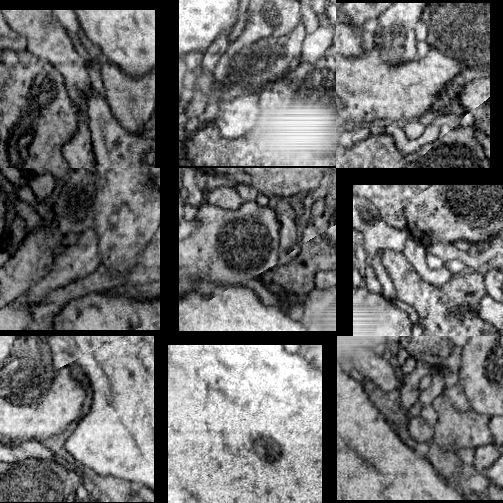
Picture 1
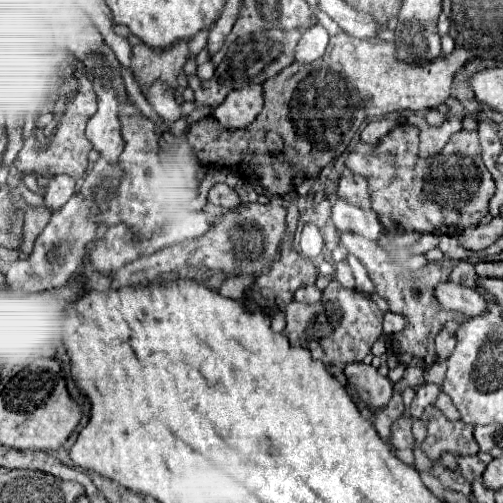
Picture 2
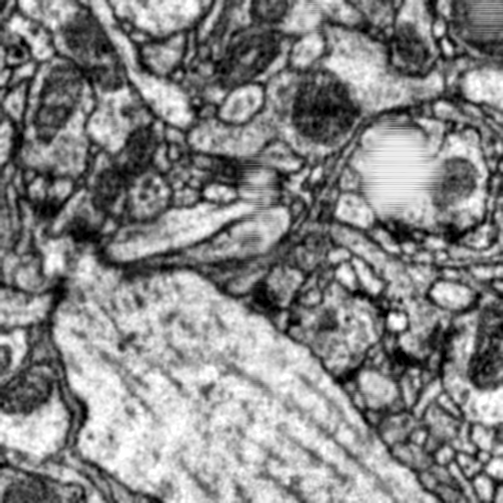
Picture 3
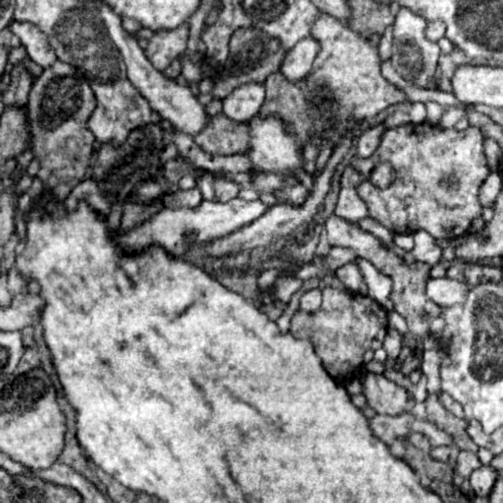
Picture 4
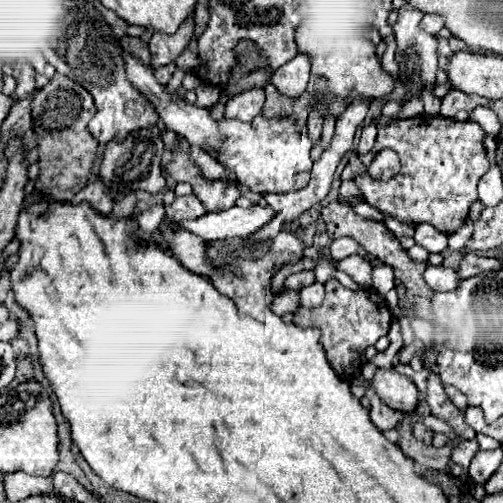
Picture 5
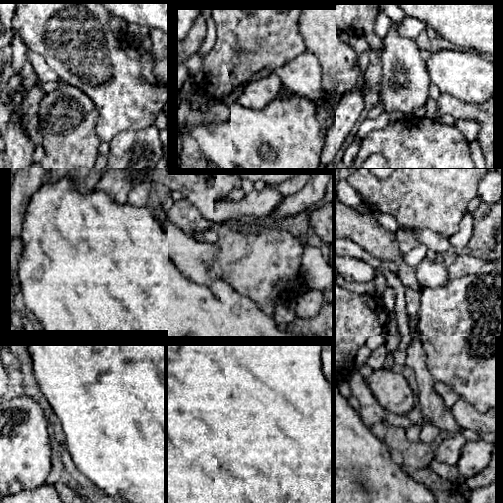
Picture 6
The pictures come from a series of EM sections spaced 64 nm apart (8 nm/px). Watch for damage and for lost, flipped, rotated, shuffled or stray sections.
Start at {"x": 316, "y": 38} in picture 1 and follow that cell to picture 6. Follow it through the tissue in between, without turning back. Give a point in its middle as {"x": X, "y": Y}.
{"x": 304, "y": 77}

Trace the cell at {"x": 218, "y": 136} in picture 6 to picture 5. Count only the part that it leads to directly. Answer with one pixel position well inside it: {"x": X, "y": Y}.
{"x": 269, "y": 156}

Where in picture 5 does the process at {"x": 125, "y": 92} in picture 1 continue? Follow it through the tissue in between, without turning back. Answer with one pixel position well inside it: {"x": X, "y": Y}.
{"x": 165, "y": 49}

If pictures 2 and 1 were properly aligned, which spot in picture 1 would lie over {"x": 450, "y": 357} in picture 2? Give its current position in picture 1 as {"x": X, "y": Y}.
{"x": 462, "y": 347}

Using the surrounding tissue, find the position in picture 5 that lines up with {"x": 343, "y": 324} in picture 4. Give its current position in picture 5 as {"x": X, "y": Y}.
{"x": 344, "y": 315}

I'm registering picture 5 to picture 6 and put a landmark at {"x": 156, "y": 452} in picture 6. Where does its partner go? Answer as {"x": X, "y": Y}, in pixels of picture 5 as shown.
{"x": 160, "y": 441}

